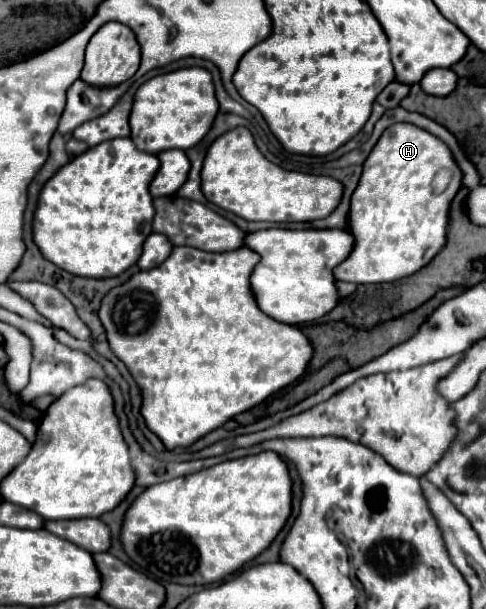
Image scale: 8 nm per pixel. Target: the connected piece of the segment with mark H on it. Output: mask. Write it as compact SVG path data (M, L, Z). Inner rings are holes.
M395 123L387 127L381 139L377 141L377 145L371 149L369 157L365 159L357 189L351 195L347 229L355 241L349 257L333 269L333 277L337 281L347 281L347 283L385 283L385 281L403 279L425 267L445 245L447 211L459 187L461 187L461 171L459 167L455 167L451 151L441 139L435 139L431 133L407 123ZM441 169L451 171L451 181L443 193L435 195L433 177Z

